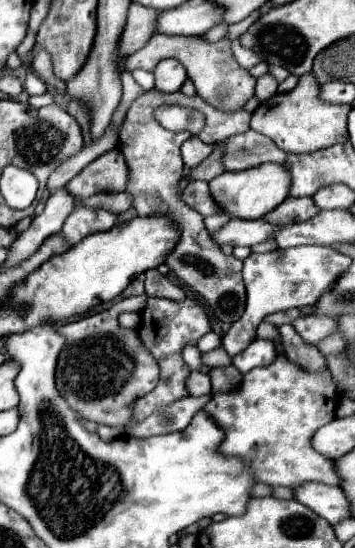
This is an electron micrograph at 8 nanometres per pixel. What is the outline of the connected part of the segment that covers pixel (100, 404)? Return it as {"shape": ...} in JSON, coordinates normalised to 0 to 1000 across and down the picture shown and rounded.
{"shape":[[[411,538],[361,542],[299,568],[163,597],[163,608],[186,622],[163,651],[158,706],[225,761],[282,776],[299,772],[310,779],[338,779],[372,765],[366,739],[445,703],[451,670],[439,655],[411,644],[383,604],[349,600],[332,589],[338,571],[400,568],[411,546]]]}

